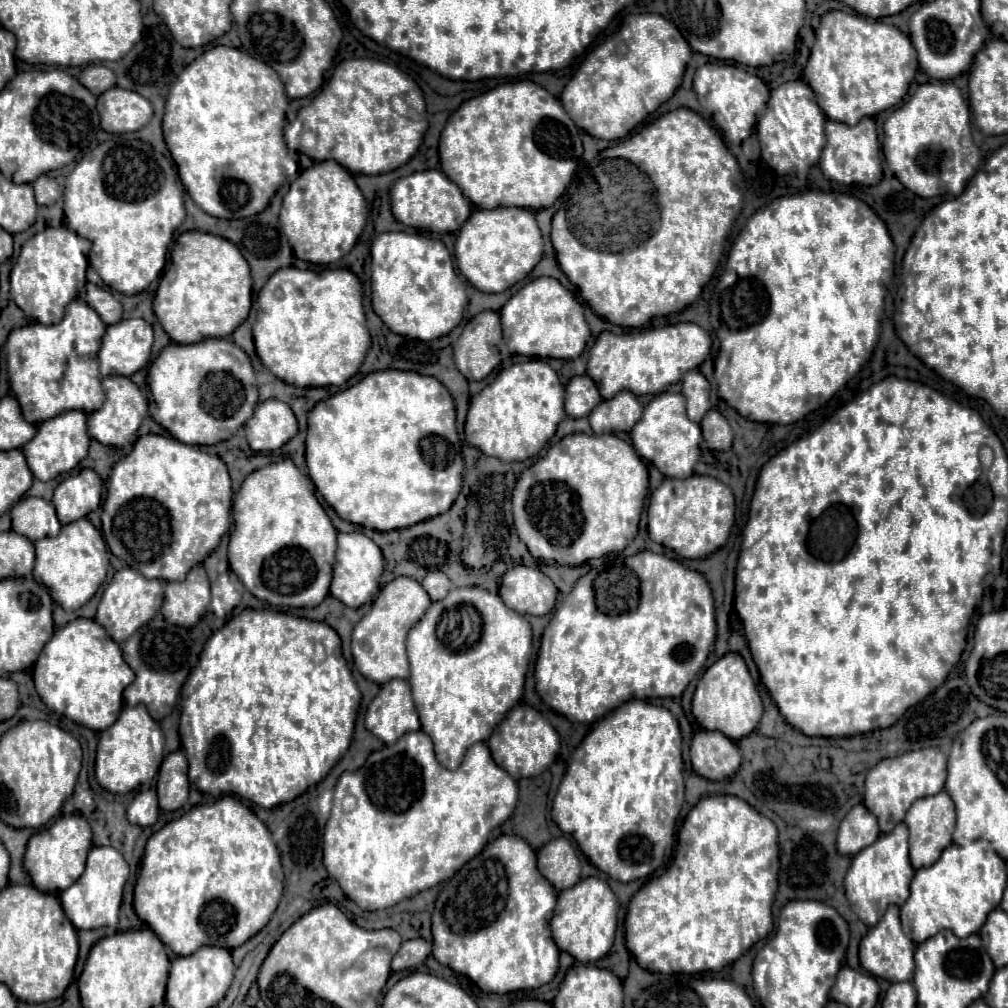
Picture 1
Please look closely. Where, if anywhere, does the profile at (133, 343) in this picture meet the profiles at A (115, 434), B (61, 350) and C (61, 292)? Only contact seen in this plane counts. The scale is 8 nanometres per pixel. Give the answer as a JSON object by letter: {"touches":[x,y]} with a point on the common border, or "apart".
{"A":{"touches":[116,374]},"B":{"touches":[98,352]},"C":"apart"}

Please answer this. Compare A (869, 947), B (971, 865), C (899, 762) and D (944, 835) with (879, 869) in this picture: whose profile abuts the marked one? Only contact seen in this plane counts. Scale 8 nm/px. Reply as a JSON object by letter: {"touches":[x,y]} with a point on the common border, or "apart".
{"A":{"touches":[883,914]},"B":{"touches":[909,889]},"C":{"touches":[892,828]},"D":{"touches":[907,846]}}

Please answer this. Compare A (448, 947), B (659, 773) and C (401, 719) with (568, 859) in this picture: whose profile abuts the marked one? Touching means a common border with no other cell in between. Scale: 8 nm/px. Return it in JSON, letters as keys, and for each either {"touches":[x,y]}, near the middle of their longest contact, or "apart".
{"A":{"touches":[543,875]},"B":{"touches":[573,843]},"C":"apart"}

